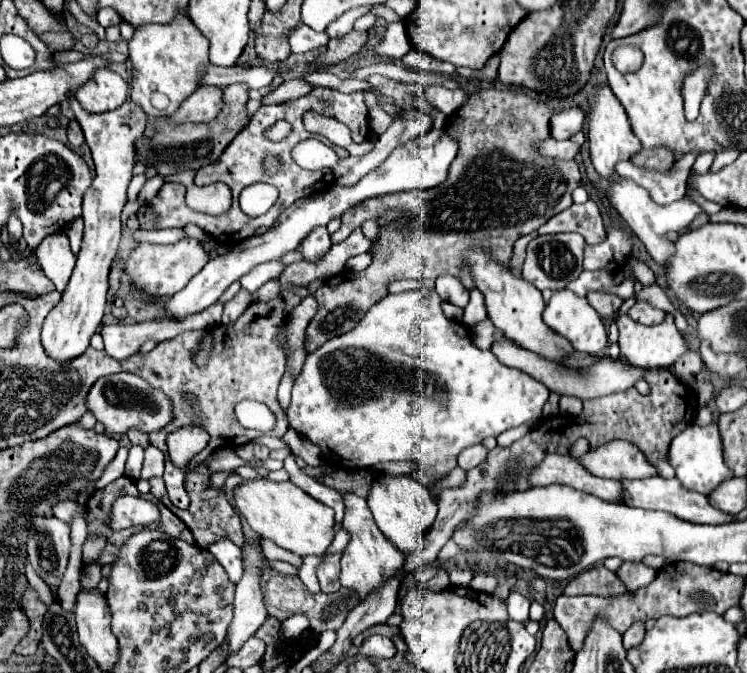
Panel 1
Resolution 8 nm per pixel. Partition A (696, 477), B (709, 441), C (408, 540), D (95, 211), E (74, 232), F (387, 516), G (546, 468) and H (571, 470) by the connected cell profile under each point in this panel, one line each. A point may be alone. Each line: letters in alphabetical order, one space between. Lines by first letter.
A B
C F
D
E
G H

